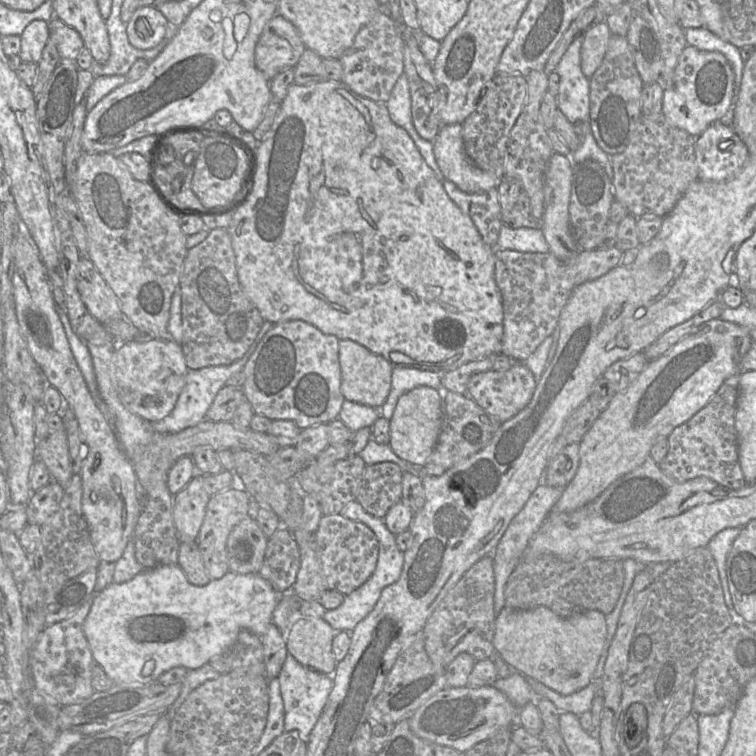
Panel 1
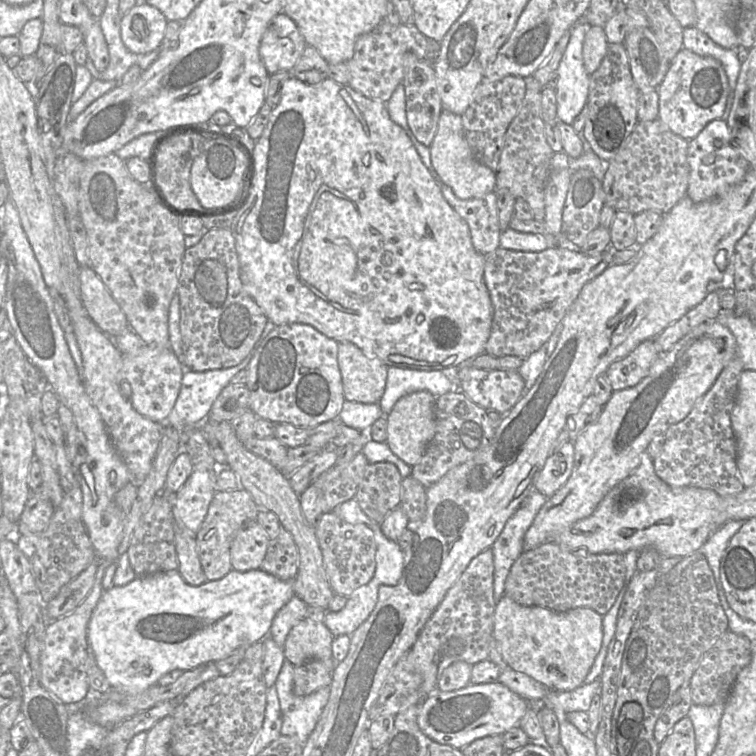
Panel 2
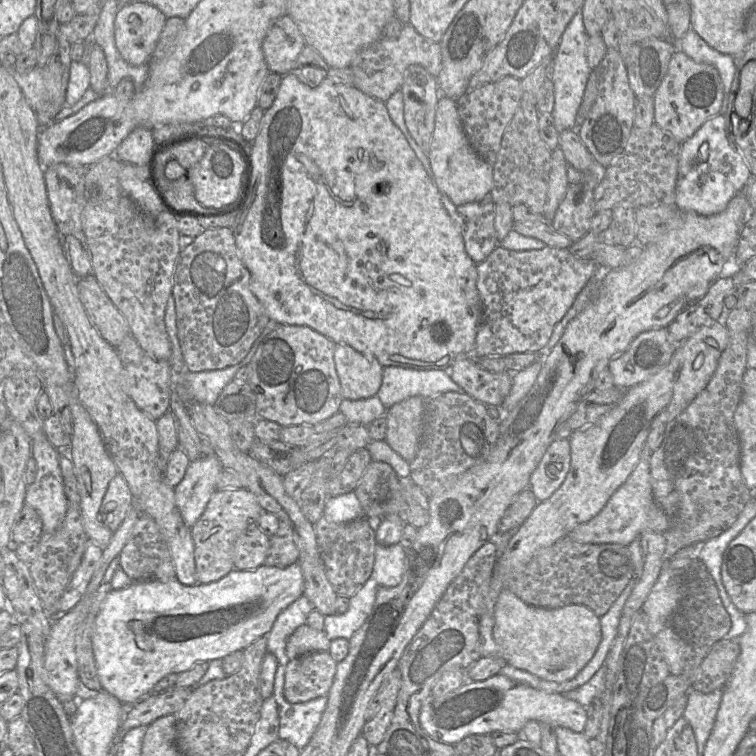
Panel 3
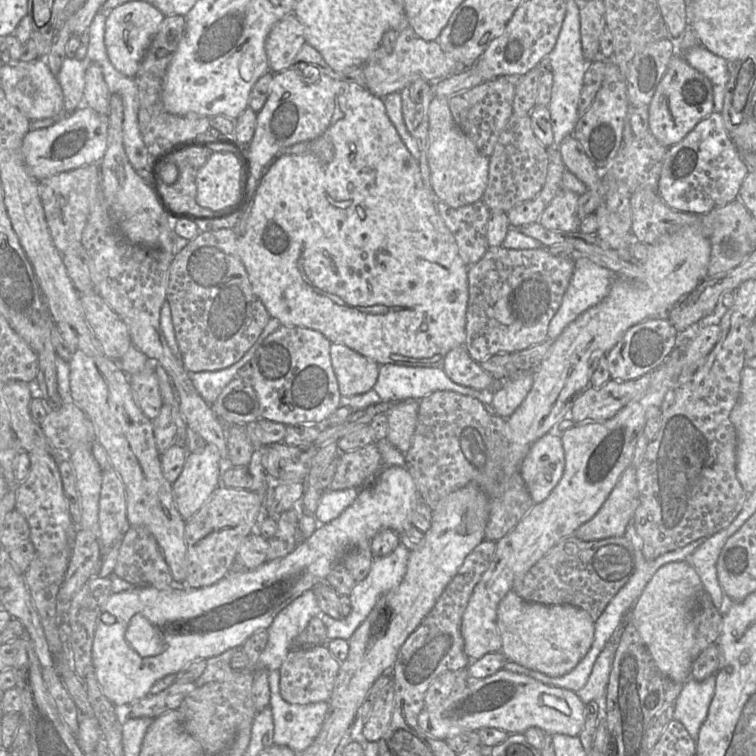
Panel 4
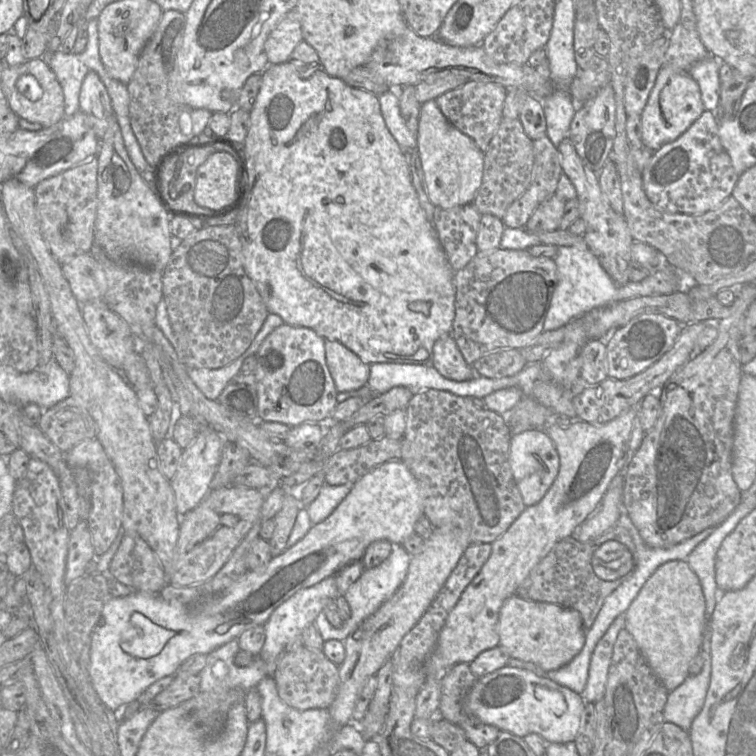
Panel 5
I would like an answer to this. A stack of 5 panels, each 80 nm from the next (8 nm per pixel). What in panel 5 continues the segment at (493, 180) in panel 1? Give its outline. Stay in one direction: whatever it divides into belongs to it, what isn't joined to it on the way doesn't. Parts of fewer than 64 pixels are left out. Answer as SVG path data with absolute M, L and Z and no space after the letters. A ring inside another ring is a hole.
M436 99L421 105L417 149L427 194L434 206L450 209L472 203L482 182L484 153L471 137L448 121Z

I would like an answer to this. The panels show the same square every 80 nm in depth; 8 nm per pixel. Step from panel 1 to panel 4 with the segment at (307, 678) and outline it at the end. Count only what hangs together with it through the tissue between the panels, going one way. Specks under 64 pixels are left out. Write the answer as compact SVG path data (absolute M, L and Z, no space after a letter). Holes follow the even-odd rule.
M279 669L270 671L268 680L269 707L274 722L273 743L287 746L294 752L301 753L318 736L328 711L328 702L290 704L280 694Z

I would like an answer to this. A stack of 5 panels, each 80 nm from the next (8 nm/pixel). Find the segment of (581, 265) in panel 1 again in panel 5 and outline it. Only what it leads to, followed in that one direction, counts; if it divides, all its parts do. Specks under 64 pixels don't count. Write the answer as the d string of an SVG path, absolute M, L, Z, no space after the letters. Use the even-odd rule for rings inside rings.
M498 247L491 251L478 251L473 259L462 269L454 271L453 283L455 289L454 320L450 335L454 338L465 361L470 366L485 354L501 348L522 349L536 340L544 331L543 324L549 309L553 291L557 284L557 266L552 258L533 257L527 250L512 250Z

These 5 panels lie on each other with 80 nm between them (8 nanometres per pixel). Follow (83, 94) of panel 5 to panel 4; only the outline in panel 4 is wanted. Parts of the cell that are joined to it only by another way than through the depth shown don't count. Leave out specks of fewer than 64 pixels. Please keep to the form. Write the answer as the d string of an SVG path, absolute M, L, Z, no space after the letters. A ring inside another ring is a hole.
M92 63L86 70L83 104L100 114L108 115L110 96L103 72L98 63Z

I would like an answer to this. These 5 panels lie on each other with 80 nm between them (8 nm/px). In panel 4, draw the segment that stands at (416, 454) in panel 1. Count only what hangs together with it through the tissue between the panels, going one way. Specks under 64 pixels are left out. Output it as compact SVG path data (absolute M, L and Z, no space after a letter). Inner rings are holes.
M406 400L392 404L386 414L388 420L386 438L402 453L406 453L411 446L418 408L419 400Z

